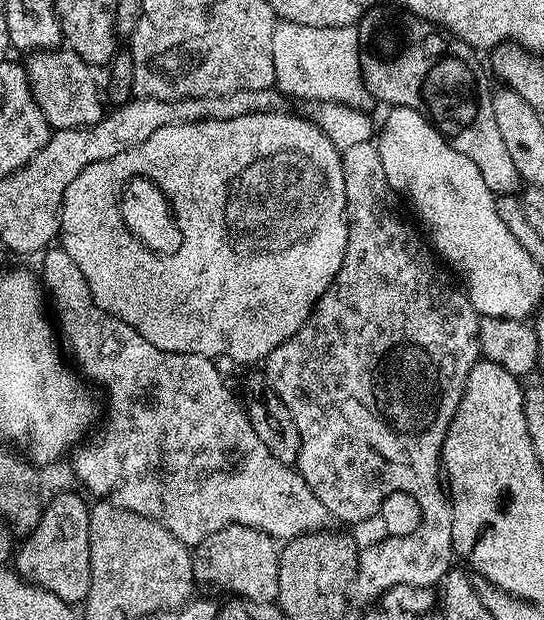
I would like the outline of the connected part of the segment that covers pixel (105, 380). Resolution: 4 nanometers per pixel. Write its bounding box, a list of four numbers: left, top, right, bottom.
[41,245,332,549]

